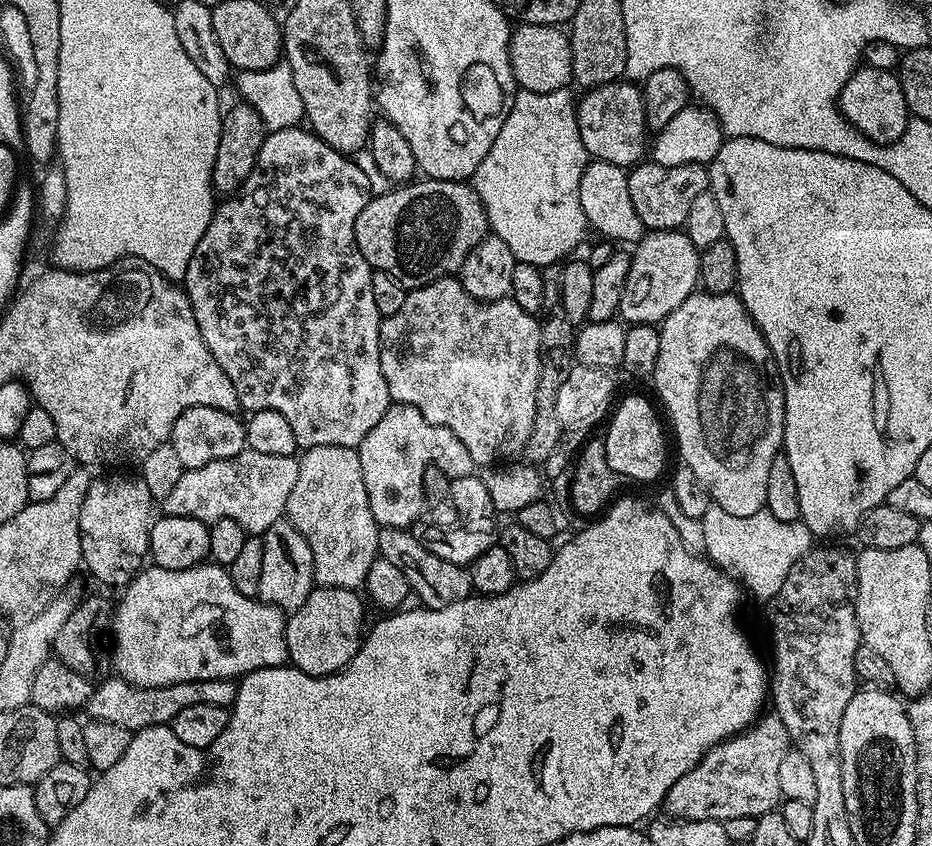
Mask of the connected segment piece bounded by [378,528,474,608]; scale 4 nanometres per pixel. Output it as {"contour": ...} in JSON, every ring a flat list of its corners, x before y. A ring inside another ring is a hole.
{"contour":[[380,528,378,534,379,559,398,566,406,574,406,582,413,593,421,596,423,607,441,608,450,602,462,602,462,598,473,595,472,573,465,565,446,562,430,551,423,539,411,536,408,528]]}

